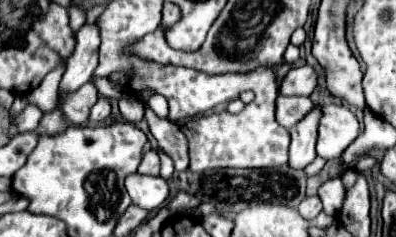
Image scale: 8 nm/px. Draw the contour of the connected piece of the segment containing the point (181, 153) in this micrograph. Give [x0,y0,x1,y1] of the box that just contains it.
[143,105,189,171]

